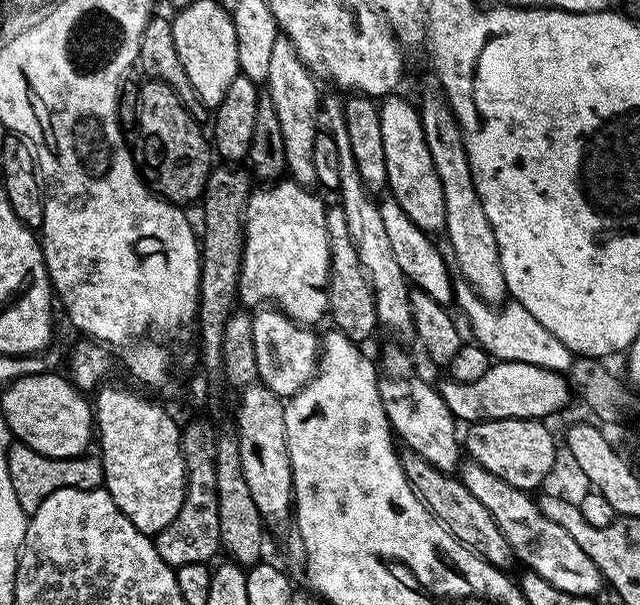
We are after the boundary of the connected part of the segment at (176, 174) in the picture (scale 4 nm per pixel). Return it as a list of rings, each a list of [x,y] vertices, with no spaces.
[[[152,78],[144,82],[146,84],[137,92],[137,148],[135,144],[141,179],[171,204],[186,206],[192,200],[193,203],[200,201],[211,171],[210,141],[206,133],[205,136],[201,133],[202,125],[185,109],[171,86]]]

